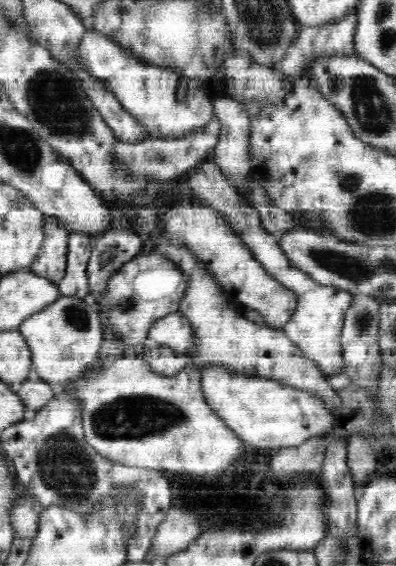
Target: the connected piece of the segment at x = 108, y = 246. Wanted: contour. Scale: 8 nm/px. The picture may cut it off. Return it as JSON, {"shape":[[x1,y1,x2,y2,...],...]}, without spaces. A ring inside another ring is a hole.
{"shape":[[110,229,94,237,87,262,87,283,98,304,103,304,109,278,139,255,141,246,141,237,131,230]]}

